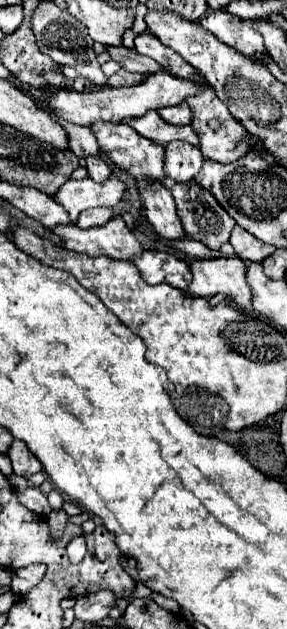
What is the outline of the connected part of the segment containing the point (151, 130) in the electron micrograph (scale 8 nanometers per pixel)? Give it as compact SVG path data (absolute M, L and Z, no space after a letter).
M147 113L145 117L133 119L133 121L125 121L129 127L133 127L139 135L159 143L159 145L167 145L173 139L181 139L181 141L189 141L191 145L199 145L199 137L193 131L191 125L187 127L175 127L169 125L167 121L163 121L157 113Z

